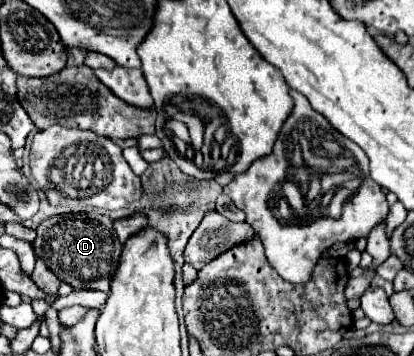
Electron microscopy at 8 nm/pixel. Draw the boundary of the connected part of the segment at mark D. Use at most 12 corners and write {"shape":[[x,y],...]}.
{"shape":[[96,211],[54,215],[36,257],[74,289],[110,291],[120,243]]}

